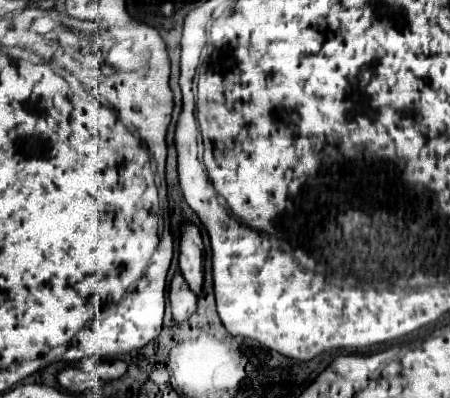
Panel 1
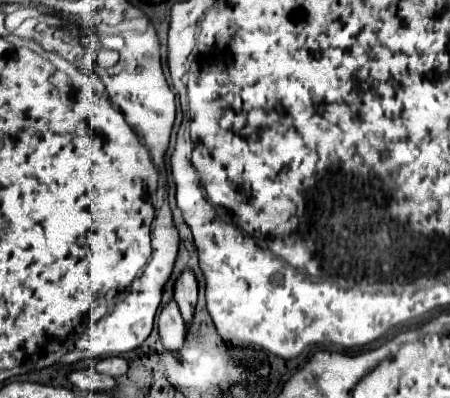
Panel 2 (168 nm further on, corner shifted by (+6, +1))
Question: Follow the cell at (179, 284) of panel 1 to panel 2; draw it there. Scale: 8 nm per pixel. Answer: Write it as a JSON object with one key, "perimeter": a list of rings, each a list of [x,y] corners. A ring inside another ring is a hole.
{"perimeter":[[[172,301],[168,307],[162,309],[158,317],[158,333],[164,349],[168,351],[178,351],[186,339],[186,327],[184,319],[178,311],[178,305]]]}

